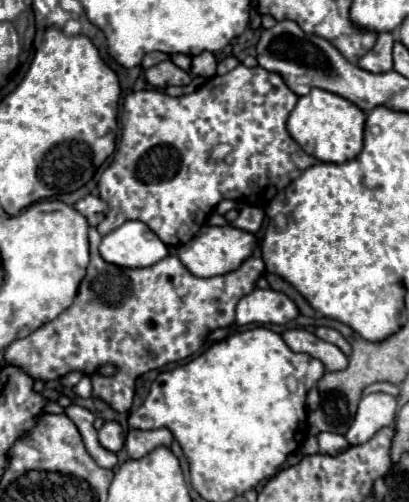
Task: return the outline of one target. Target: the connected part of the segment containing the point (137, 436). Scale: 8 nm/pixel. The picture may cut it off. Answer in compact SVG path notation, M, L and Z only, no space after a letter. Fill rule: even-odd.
M164 427L152 429L152 431L132 429L132 431L128 431L128 437L126 437L126 451L132 459L138 459L156 447L170 445L170 443L172 443L172 433Z

